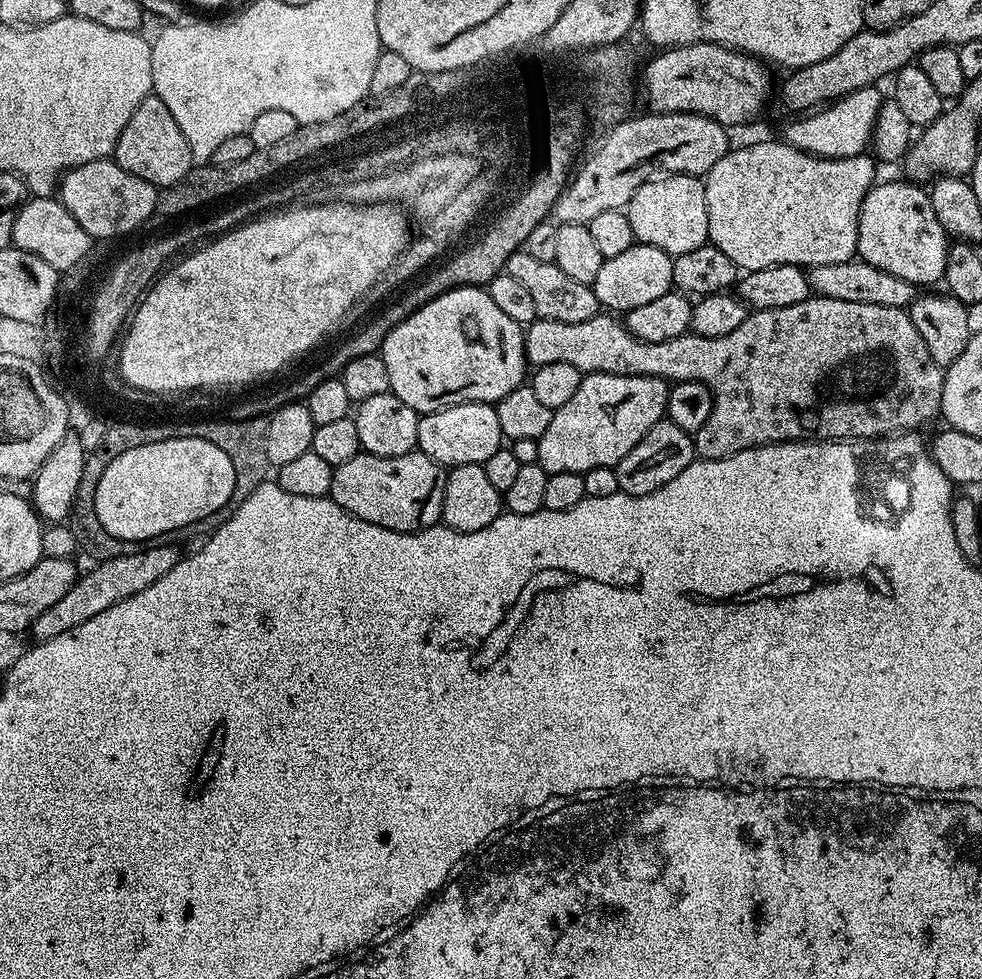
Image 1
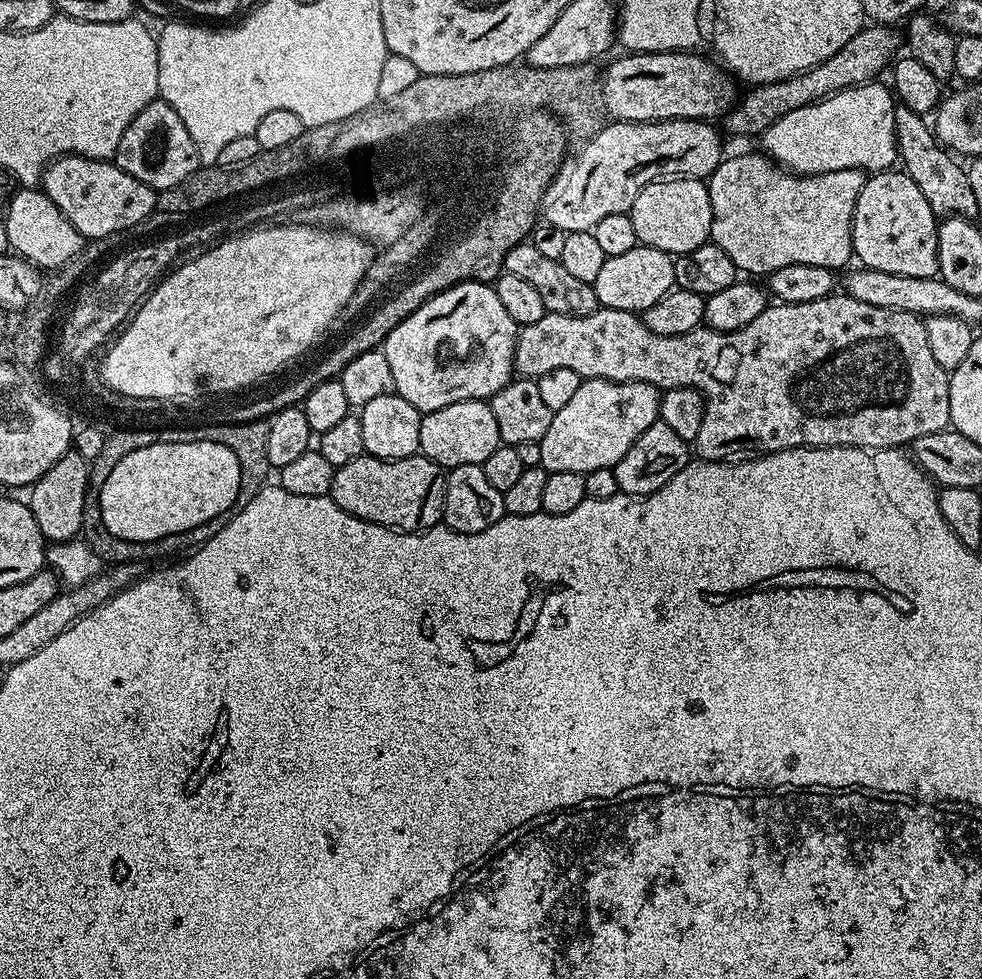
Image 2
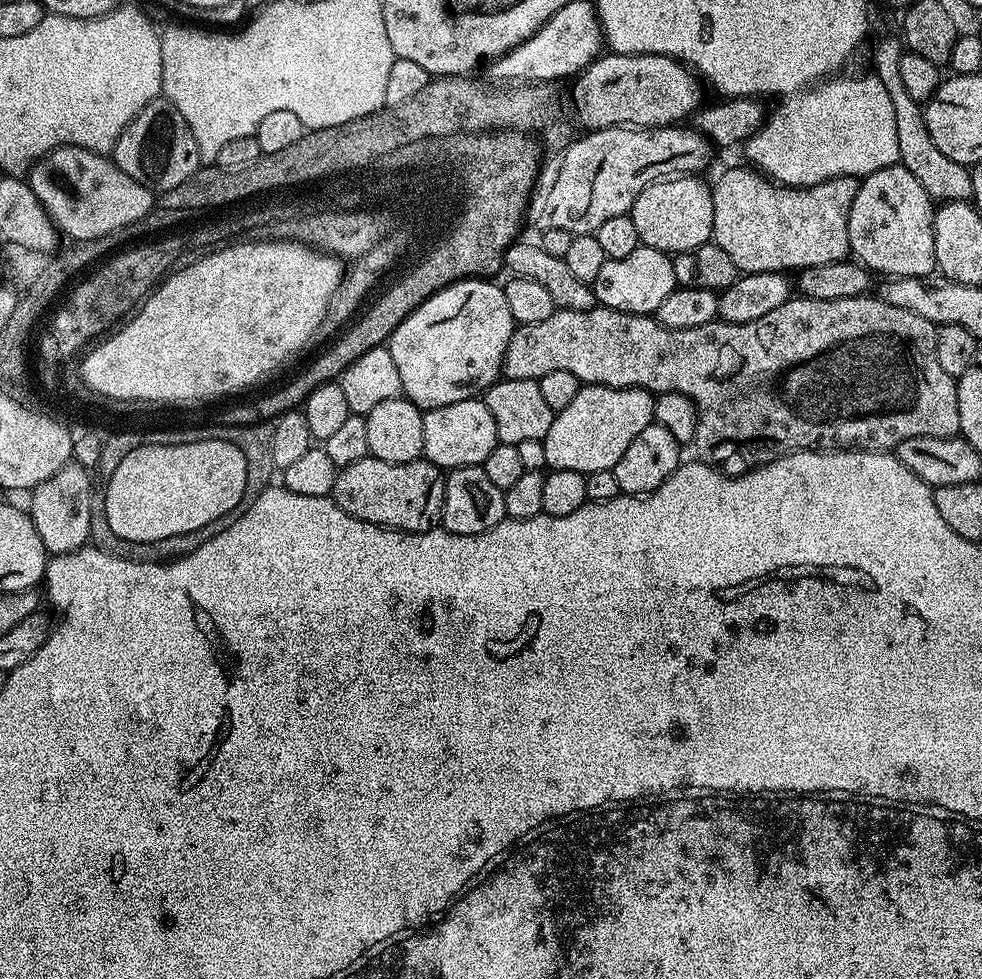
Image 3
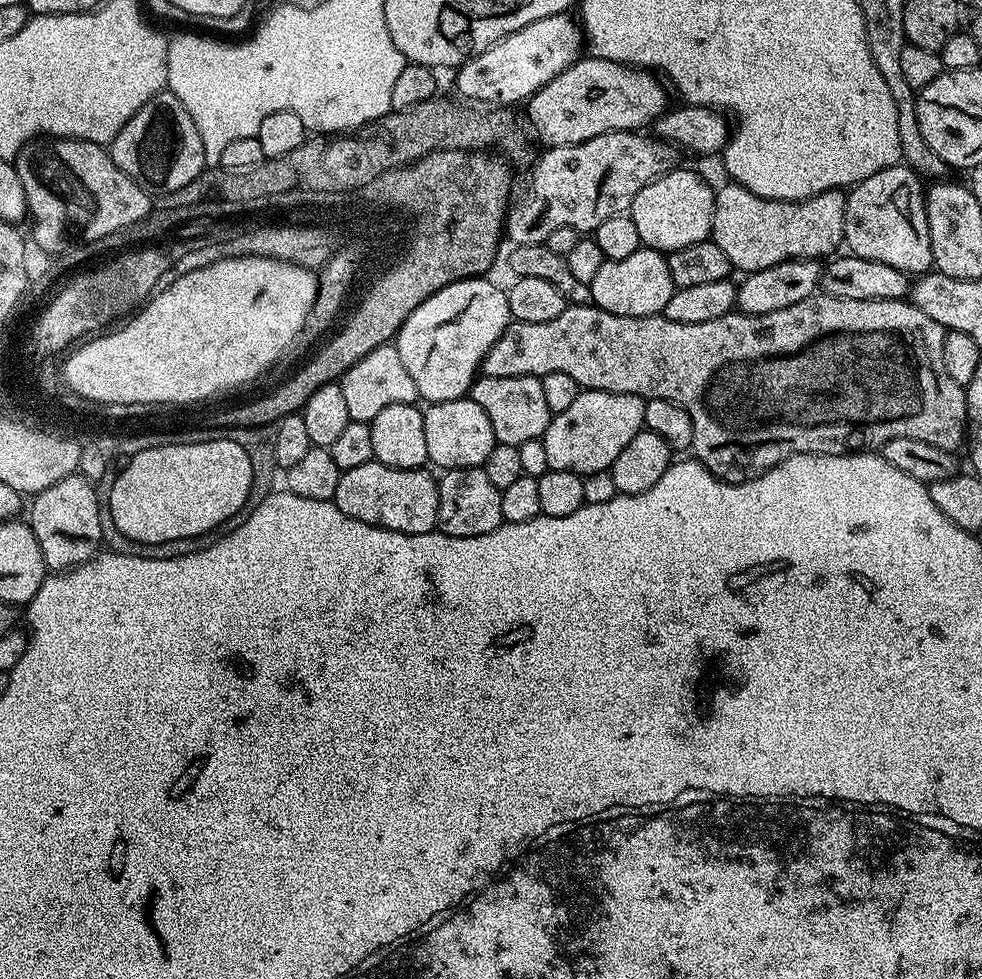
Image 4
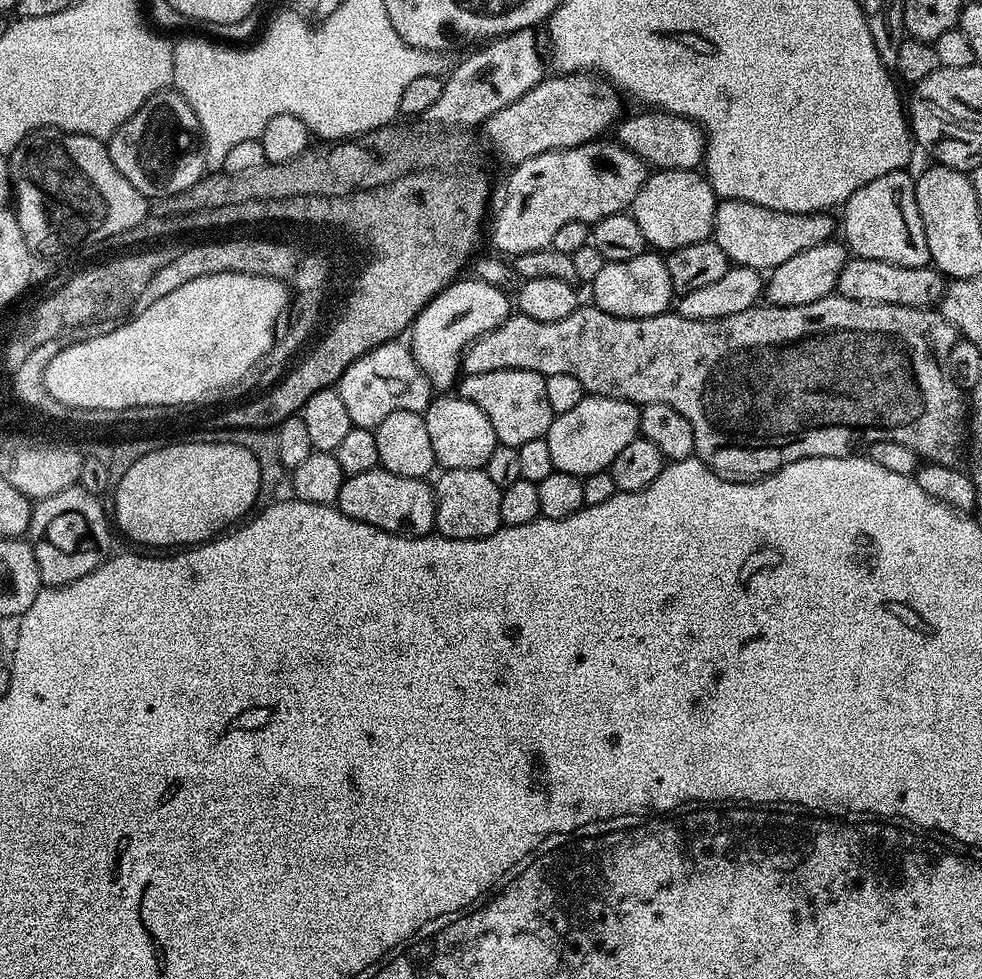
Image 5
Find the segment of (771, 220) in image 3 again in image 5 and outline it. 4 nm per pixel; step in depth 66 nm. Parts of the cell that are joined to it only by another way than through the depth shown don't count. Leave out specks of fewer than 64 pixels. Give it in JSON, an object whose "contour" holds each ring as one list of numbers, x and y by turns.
{"contour":[[720,200,714,214,712,236,722,250,726,250,729,261,742,268,771,270,782,266,794,254,802,254,802,250,810,250,819,244,833,239,838,224,831,220,828,212,811,212,810,214,794,214,770,210,766,206,758,206,754,202,741,200]]}

